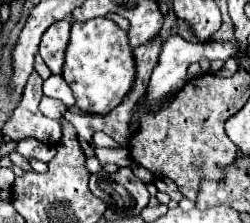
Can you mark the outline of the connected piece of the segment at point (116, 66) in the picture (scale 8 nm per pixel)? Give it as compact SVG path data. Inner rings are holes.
M94 17L90 21L76 21L72 25L70 43L66 49L66 61L62 77L72 89L76 105L84 113L108 113L122 97L132 89L134 81L134 57L128 45L126 31L122 31L108 17Z

